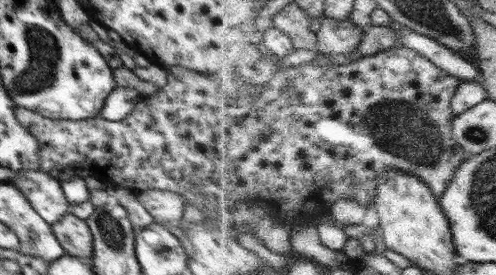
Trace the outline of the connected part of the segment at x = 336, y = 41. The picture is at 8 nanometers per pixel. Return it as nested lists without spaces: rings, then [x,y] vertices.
[[[326,16],[318,31],[321,53],[352,54],[362,46],[369,28],[360,28],[354,20]]]

